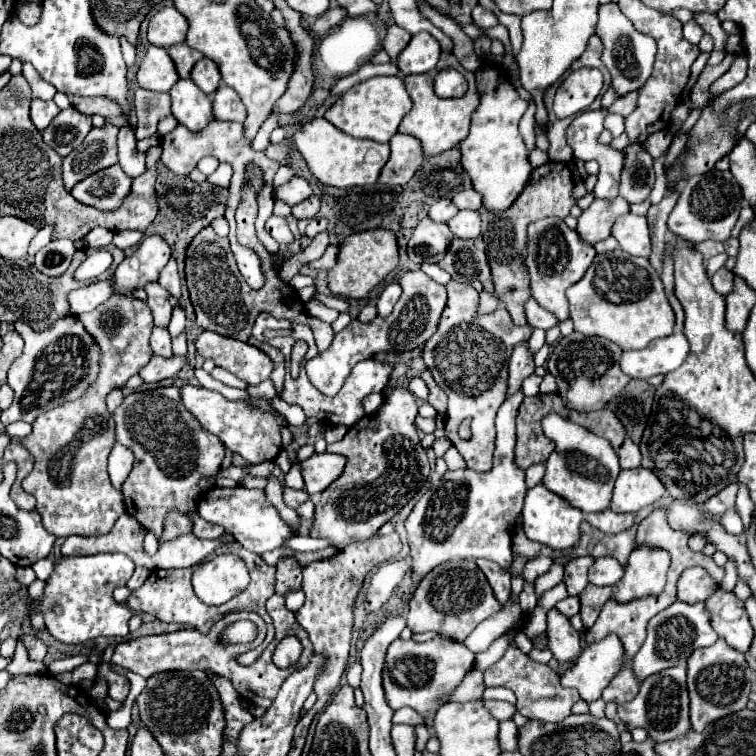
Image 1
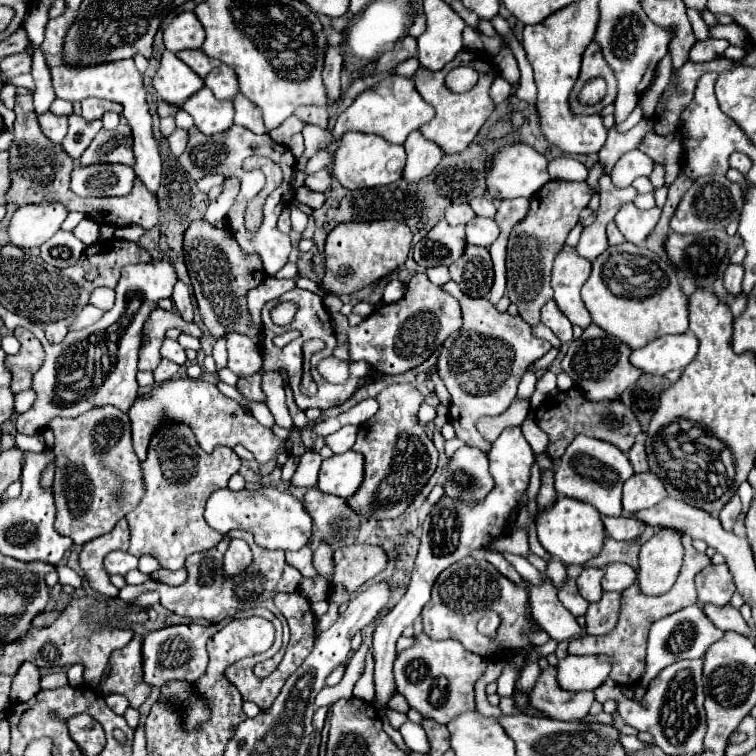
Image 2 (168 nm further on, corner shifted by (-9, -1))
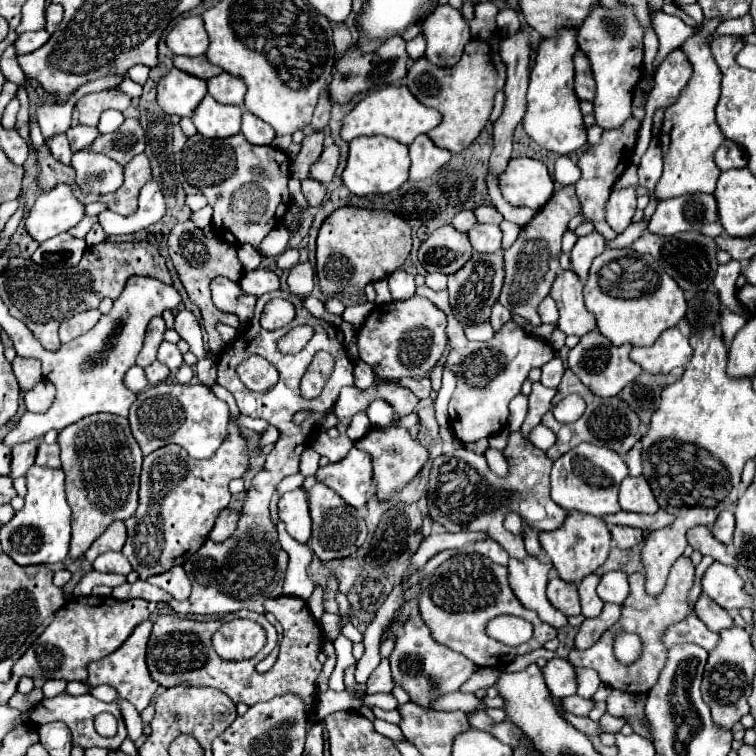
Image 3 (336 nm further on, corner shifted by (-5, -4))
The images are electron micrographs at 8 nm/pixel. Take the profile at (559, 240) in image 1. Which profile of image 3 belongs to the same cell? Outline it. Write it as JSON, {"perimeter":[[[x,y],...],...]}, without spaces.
{"perimeter":[[[561,270],[553,282],[551,298],[559,308],[559,328],[565,334],[585,336],[595,330],[595,316],[583,304],[583,282],[573,270]]]}

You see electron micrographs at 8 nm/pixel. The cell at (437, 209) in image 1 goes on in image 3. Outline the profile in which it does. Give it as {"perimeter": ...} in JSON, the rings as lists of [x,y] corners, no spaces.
{"perimeter":[[[463,210],[463,212],[459,212],[457,216],[453,216],[451,226],[457,228],[457,230],[461,230],[461,232],[467,232],[475,222],[477,222],[477,220],[475,220],[475,214],[473,214],[471,210]]]}

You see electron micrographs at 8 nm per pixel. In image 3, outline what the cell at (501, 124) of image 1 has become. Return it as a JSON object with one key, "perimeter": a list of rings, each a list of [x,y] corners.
{"perimeter":[[[511,158],[505,172],[499,176],[499,188],[509,204],[529,206],[533,210],[539,210],[545,204],[545,200],[553,196],[555,190],[547,166],[541,160],[533,160],[533,158]]]}

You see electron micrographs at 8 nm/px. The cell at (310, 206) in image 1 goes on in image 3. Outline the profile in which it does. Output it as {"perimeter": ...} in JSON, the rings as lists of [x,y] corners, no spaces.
{"perimeter":[[[307,178],[307,180],[301,182],[301,190],[303,190],[303,194],[305,194],[305,198],[307,198],[307,202],[309,202],[311,206],[319,206],[319,204],[323,202],[325,186],[323,186],[321,182]]]}

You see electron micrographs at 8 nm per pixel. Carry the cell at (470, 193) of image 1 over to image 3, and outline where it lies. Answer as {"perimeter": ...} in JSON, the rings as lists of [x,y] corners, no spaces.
{"perimeter":[[[483,204],[483,206],[477,206],[475,210],[475,216],[479,222],[487,222],[487,224],[499,224],[503,220],[503,216],[497,212],[497,208],[493,204]]]}

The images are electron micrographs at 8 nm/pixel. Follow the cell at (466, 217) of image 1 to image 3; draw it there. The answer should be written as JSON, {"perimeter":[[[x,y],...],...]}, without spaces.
{"perimeter":[[[475,224],[469,230],[469,240],[477,252],[497,252],[501,248],[501,228],[493,224]]]}

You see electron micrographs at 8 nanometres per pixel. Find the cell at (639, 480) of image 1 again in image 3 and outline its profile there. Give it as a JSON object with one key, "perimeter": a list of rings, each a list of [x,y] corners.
{"perimeter":[[[627,476],[621,482],[619,504],[627,512],[643,512],[643,514],[655,514],[659,508],[645,476],[635,476],[635,478]]]}

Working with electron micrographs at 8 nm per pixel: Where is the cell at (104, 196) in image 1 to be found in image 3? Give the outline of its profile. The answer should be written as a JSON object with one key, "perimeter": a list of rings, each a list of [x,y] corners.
{"perimeter":[[[89,150],[75,152],[71,158],[71,166],[75,168],[75,182],[83,194],[101,196],[115,192],[123,184],[123,166],[103,154],[95,154]]]}

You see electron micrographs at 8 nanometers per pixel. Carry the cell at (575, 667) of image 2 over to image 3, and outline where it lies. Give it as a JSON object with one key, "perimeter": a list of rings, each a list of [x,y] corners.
{"perimeter":[[[553,658],[543,668],[545,684],[549,692],[557,698],[565,698],[571,694],[577,694],[577,674],[569,660],[565,658]]]}

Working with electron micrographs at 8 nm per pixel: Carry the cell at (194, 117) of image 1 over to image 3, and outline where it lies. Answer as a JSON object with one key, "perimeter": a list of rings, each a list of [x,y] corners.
{"perimeter":[[[207,94],[197,106],[197,112],[193,112],[191,120],[197,132],[205,138],[227,138],[239,132],[241,112],[243,110],[239,106],[223,106]]]}

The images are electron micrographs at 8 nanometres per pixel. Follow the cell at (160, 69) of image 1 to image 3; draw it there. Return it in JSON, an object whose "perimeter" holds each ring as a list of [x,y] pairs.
{"perimeter":[[[171,68],[157,84],[157,104],[165,114],[191,116],[205,94],[205,80],[197,80],[197,76],[189,76],[177,68]]]}

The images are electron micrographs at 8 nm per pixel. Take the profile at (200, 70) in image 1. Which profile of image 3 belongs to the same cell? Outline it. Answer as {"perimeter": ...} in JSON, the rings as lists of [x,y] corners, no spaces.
{"perimeter":[[[221,72],[215,78],[207,80],[207,92],[213,96],[219,104],[233,104],[243,106],[243,96],[247,92],[247,86],[241,78],[235,78],[227,72]]]}

